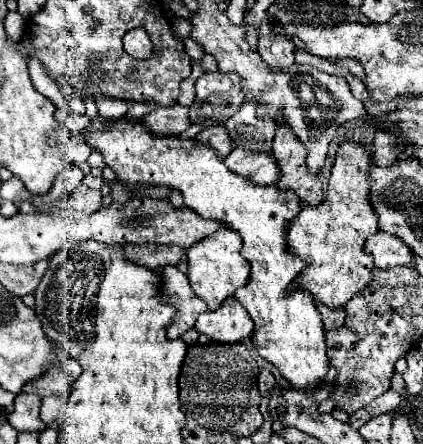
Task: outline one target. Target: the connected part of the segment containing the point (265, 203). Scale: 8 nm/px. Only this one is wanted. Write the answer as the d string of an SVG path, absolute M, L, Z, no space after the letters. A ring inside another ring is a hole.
M96 118L90 122L90 130L84 132L84 138L92 148L102 152L106 166L114 170L116 180L128 186L168 186L176 188L184 196L184 204L198 212L206 220L216 220L220 224L228 224L232 230L236 230L242 240L244 240L244 252L242 256L250 262L250 280L244 288L236 290L236 300L244 306L248 312L250 320L254 322L254 332L252 332L252 342L258 350L258 354L274 364L284 380L288 380L296 390L302 392L314 392L322 386L324 376L330 368L328 356L326 356L326 344L324 344L324 328L322 328L322 318L320 312L316 310L316 304L312 296L300 294L288 286L292 286L292 280L296 280L298 272L304 268L304 260L296 258L294 254L288 252L286 246L286 232L288 224L292 218L300 212L300 200L294 192L282 192L276 186L256 186L242 176L230 172L222 158L208 148L206 144L196 144L194 140L182 140L178 138L160 138L150 134L150 130L140 124L140 122L128 122L126 118L120 118L116 122L108 122L104 118Z

